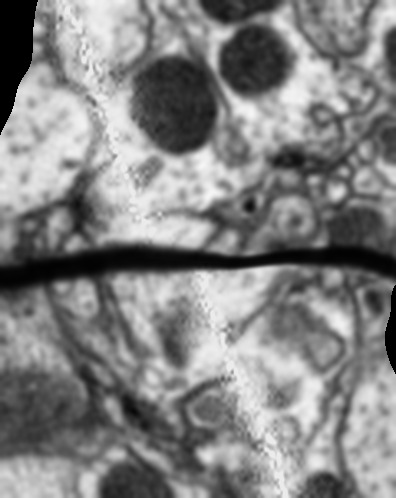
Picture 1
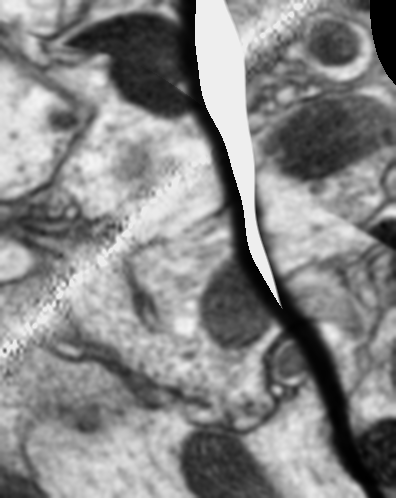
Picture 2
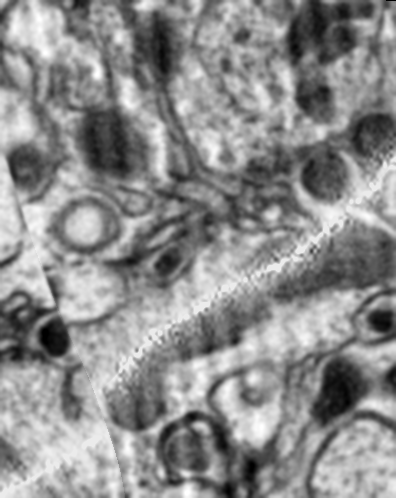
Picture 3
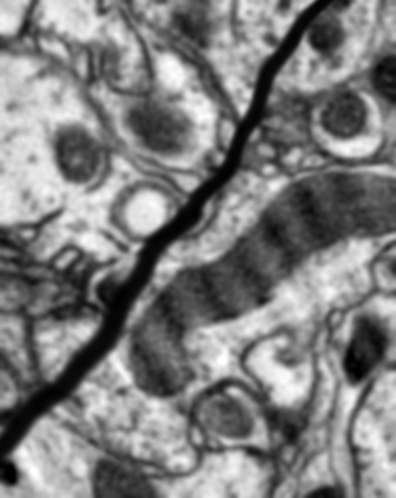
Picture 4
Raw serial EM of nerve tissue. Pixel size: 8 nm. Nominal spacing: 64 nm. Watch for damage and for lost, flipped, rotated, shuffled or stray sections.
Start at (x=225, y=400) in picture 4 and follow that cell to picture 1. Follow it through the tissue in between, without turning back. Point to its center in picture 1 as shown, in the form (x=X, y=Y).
(x=208, y=410)

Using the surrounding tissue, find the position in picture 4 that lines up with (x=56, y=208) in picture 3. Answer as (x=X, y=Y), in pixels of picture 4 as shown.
(x=114, y=197)

